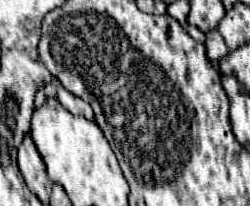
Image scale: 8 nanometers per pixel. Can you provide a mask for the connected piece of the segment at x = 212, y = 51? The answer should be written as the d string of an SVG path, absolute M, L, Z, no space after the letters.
M218 30L206 32L204 46L206 46L206 58L208 58L208 62L218 70L218 58L222 58L222 54L228 54L228 48L226 48L220 32Z

